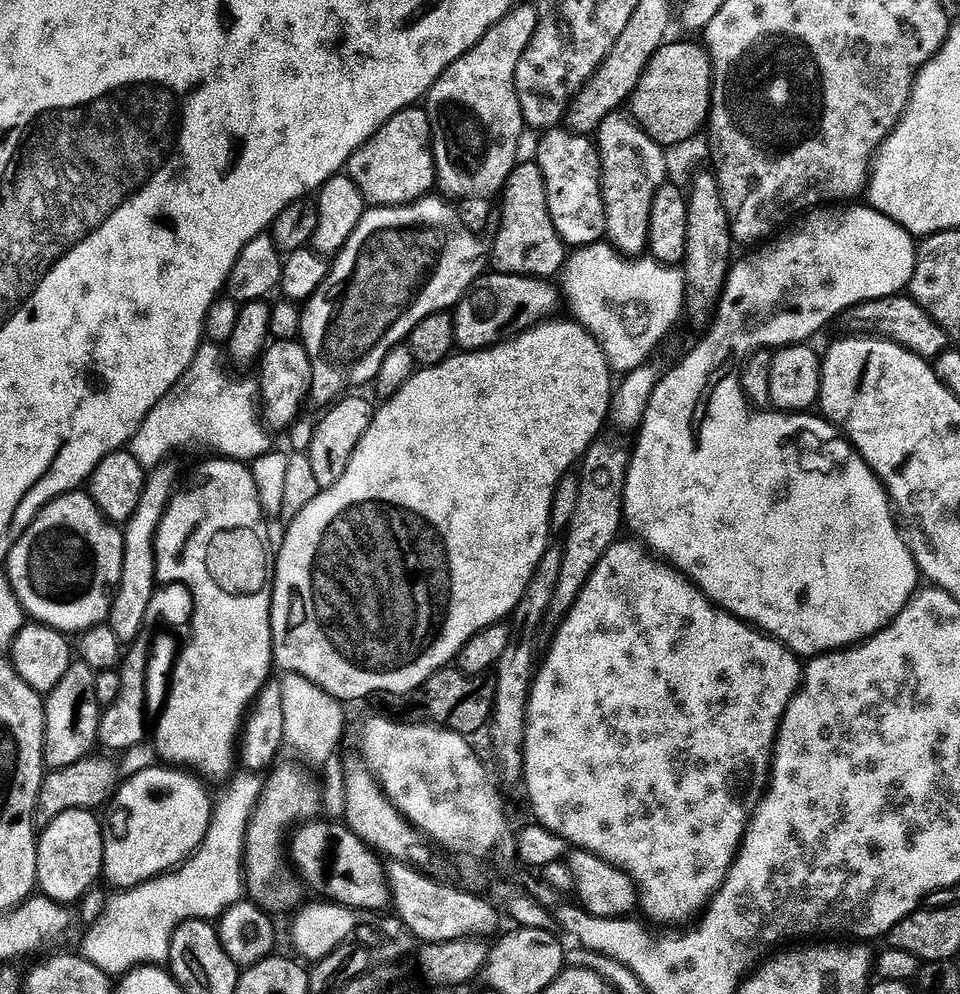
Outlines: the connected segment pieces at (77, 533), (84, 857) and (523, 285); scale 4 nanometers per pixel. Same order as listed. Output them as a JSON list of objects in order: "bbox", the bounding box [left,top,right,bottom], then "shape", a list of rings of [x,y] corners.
[{"bbox":[6,490,123,634],"shape":[[[77,490],[54,498],[37,514],[31,526],[12,545],[6,578],[12,583],[21,608],[35,623],[65,634],[79,634],[107,621],[112,612],[112,598],[120,587],[123,561],[123,531],[102,515],[87,491]]]},{"bbox":[36,808,104,906],"shape":[[[87,808],[78,810],[66,810],[66,814],[58,814],[54,822],[43,825],[36,841],[38,850],[38,870],[36,879],[38,888],[43,895],[55,900],[57,904],[71,906],[75,900],[80,900],[96,884],[96,879],[101,879],[104,871],[104,830],[102,820],[96,817],[95,811]]]},{"bbox":[454,274,552,352],"shape":[[[503,274],[481,275],[468,295],[454,309],[456,343],[464,352],[491,350],[537,324],[547,321],[552,312],[552,288],[547,279]]]}]

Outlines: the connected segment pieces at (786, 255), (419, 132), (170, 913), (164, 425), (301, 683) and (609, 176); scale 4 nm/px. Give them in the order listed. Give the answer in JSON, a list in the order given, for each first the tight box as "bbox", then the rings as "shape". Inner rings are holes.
[{"bbox":[624,206,918,658],"shape":[[[836,206],[831,210],[816,210],[811,213],[812,221],[801,232],[769,243],[768,252],[756,252],[745,260],[731,265],[728,283],[722,297],[723,307],[732,308],[732,321],[724,328],[717,344],[709,348],[696,348],[668,377],[657,383],[650,398],[650,406],[644,415],[644,425],[638,430],[640,445],[630,456],[628,481],[624,491],[624,506],[627,515],[640,527],[647,547],[658,556],[667,558],[679,568],[693,584],[699,584],[713,604],[719,604],[739,620],[760,629],[761,632],[779,640],[790,651],[801,658],[815,658],[829,652],[847,650],[871,640],[889,627],[904,611],[905,601],[896,597],[896,547],[900,544],[900,532],[892,517],[893,501],[888,489],[880,483],[872,467],[865,462],[847,443],[836,444],[838,429],[835,424],[816,414],[789,414],[779,410],[757,410],[744,395],[740,384],[740,372],[724,368],[735,348],[745,348],[752,354],[757,349],[779,350],[789,345],[811,341],[815,332],[820,332],[828,323],[835,321],[849,308],[864,304],[868,300],[881,300],[887,296],[901,295],[911,285],[912,275],[918,259],[918,244],[913,233],[898,226],[889,216],[883,216],[871,206]]]},{"bbox":[346,107,437,208],"shape":[[[423,107],[402,109],[386,122],[348,159],[346,174],[362,190],[365,201],[377,208],[415,205],[431,188],[437,187],[436,163],[432,153],[430,118]]]},{"bbox":[83,824,245,978],"shape":[[[211,824],[203,844],[183,864],[136,888],[117,891],[85,934],[83,957],[113,978],[133,968],[163,965],[179,924],[187,920],[211,921],[212,916],[220,918],[228,908],[239,903],[245,891],[244,849],[240,844],[236,848],[224,848],[220,832],[224,832],[224,824]]]},{"bbox":[130,343,273,470],"shape":[[[201,343],[188,373],[164,395],[154,410],[150,410],[150,414],[146,414],[130,445],[132,456],[138,458],[145,470],[159,468],[171,457],[168,456],[171,452],[186,447],[196,439],[209,440],[220,450],[221,457],[241,462],[253,462],[273,451],[273,437],[266,431],[257,405],[254,400],[252,405],[251,398],[244,396],[238,385],[228,381],[220,352],[215,344]]]},{"bbox":[280,673,346,761],"shape":[[[287,673],[282,682],[280,696],[282,698],[282,721],[283,731],[287,741],[300,748],[312,748],[312,754],[319,761],[325,761],[337,753],[336,749],[344,734],[346,716],[343,703],[329,695],[318,686],[314,686],[309,679],[301,675]]]},{"bbox":[594,111,669,258],"shape":[[[623,111],[610,113],[595,133],[594,143],[600,154],[600,181],[604,191],[606,240],[625,258],[640,258],[648,252],[651,214],[656,195],[669,183],[665,149],[637,126]]]}]

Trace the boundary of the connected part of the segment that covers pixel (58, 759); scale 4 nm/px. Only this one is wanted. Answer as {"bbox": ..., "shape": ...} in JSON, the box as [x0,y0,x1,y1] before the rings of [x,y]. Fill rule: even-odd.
{"bbox":[44,662,102,769],"shape":[[[74,662],[55,690],[44,700],[44,762],[49,769],[65,768],[85,759],[97,747],[102,709],[94,694],[96,673]]]}

